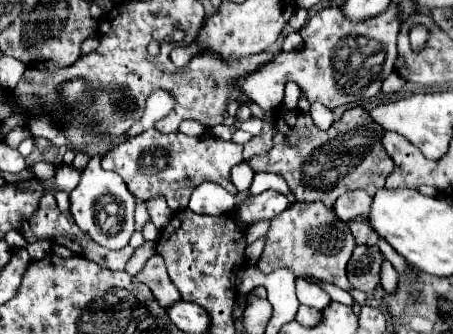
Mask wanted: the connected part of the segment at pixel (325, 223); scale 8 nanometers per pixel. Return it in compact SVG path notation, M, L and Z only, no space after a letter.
M295 201L283 213L273 217L271 229L267 233L267 245L259 259L259 269L263 273L271 273L279 267L287 267L293 271L297 279L319 279L323 283L333 283L353 295L353 299L363 305L365 293L351 287L347 279L347 261L355 249L355 239L351 237L351 229L343 223L333 209L327 209L323 203L303 203Z

